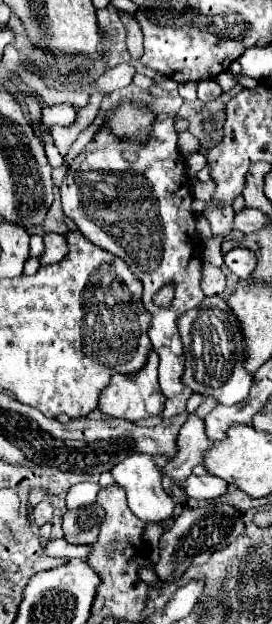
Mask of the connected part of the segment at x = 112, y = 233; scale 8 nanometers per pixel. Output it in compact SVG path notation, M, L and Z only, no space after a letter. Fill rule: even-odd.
M157 116L147 144L127 144L109 130L99 130L91 144L71 162L61 186L61 202L65 216L77 224L85 238L123 258L143 282L143 304L153 314L149 338L159 356L159 384L167 398L163 418L185 412L185 404L193 392L181 382L185 356L177 318L197 308L205 294L201 290L201 238L195 230L191 184L183 156L177 150L173 120ZM167 284L175 286L171 306L155 306L153 296Z

